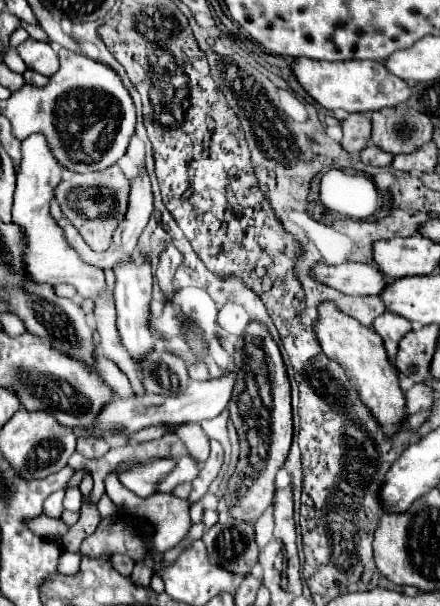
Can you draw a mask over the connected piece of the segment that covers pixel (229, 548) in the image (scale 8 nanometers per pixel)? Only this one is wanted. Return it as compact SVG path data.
M247 522L215 524L203 534L211 564L217 564L233 574L247 576L257 562L257 544L253 540L253 526Z

